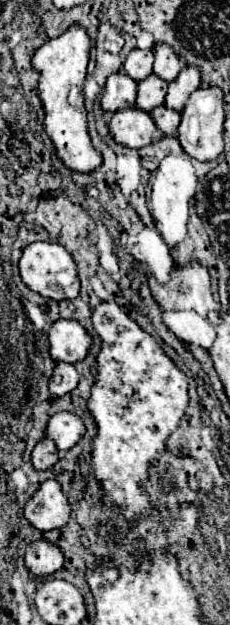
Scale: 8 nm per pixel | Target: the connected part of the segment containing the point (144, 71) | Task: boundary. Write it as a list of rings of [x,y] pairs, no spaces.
[[[133,50],[123,64],[123,70],[135,82],[141,82],[151,74],[153,68],[153,52],[151,50]]]

